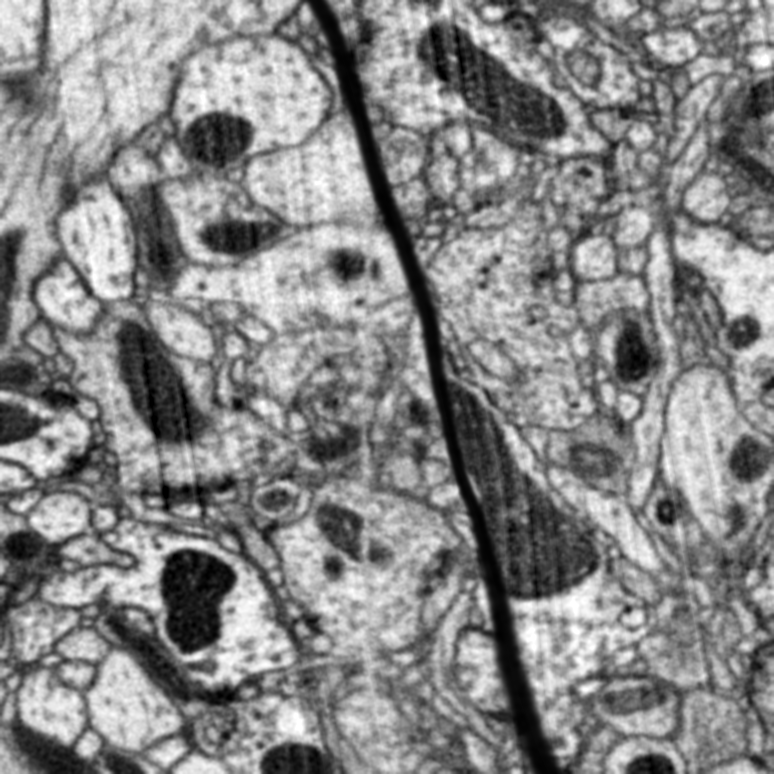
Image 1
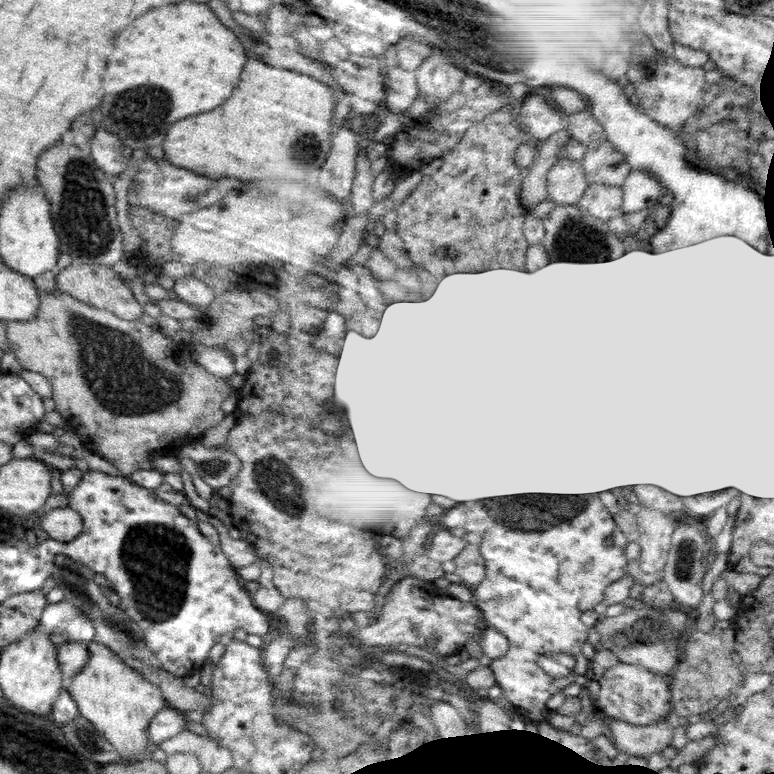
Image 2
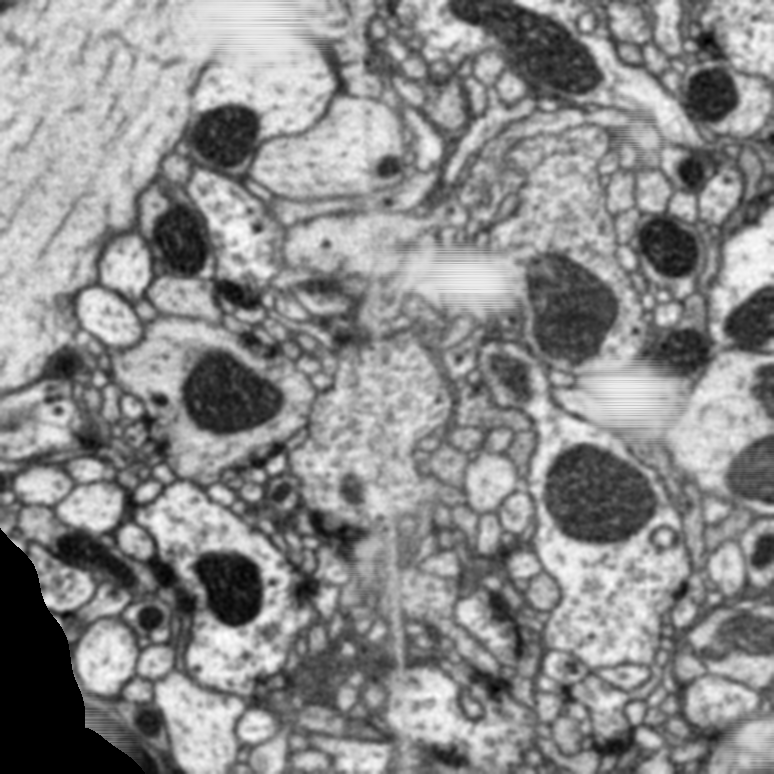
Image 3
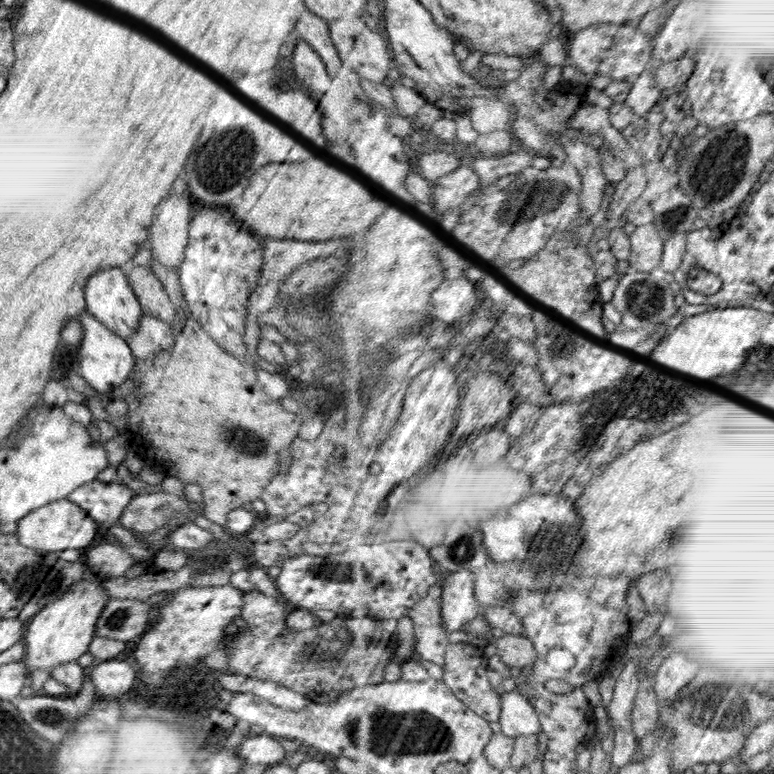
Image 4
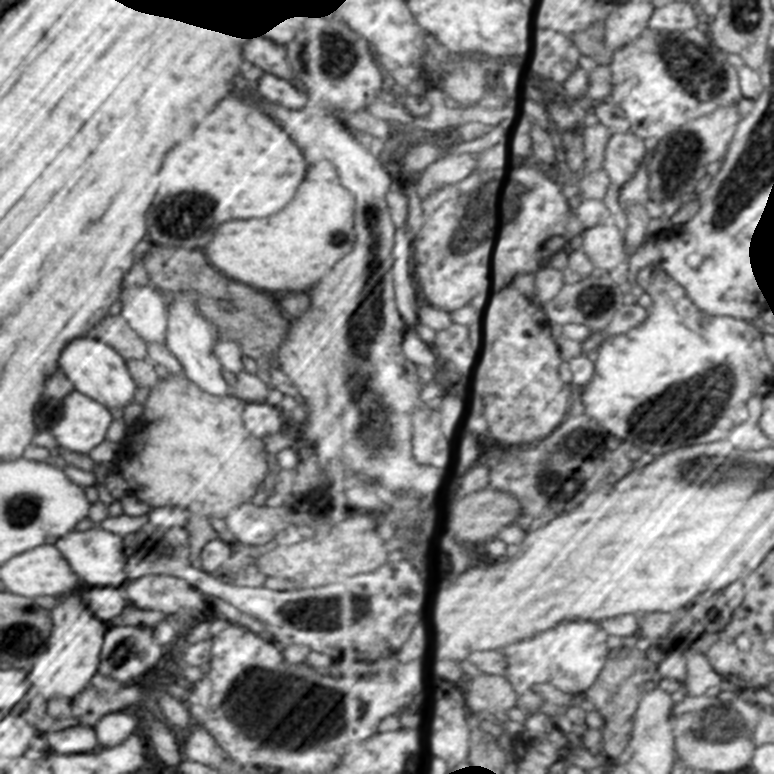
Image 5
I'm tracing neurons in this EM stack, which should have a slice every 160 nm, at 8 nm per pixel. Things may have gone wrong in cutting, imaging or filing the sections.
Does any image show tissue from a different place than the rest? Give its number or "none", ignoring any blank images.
none

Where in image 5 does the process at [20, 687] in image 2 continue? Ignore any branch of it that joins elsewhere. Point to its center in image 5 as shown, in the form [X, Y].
[65, 669]

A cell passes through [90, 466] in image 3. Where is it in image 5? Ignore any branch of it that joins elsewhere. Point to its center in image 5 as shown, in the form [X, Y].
[96, 556]

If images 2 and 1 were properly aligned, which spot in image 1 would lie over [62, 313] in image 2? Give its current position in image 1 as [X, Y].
[136, 344]

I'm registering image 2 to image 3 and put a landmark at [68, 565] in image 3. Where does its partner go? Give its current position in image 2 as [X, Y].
[0, 553]

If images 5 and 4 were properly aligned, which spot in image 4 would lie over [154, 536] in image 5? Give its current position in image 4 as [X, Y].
[182, 497]

